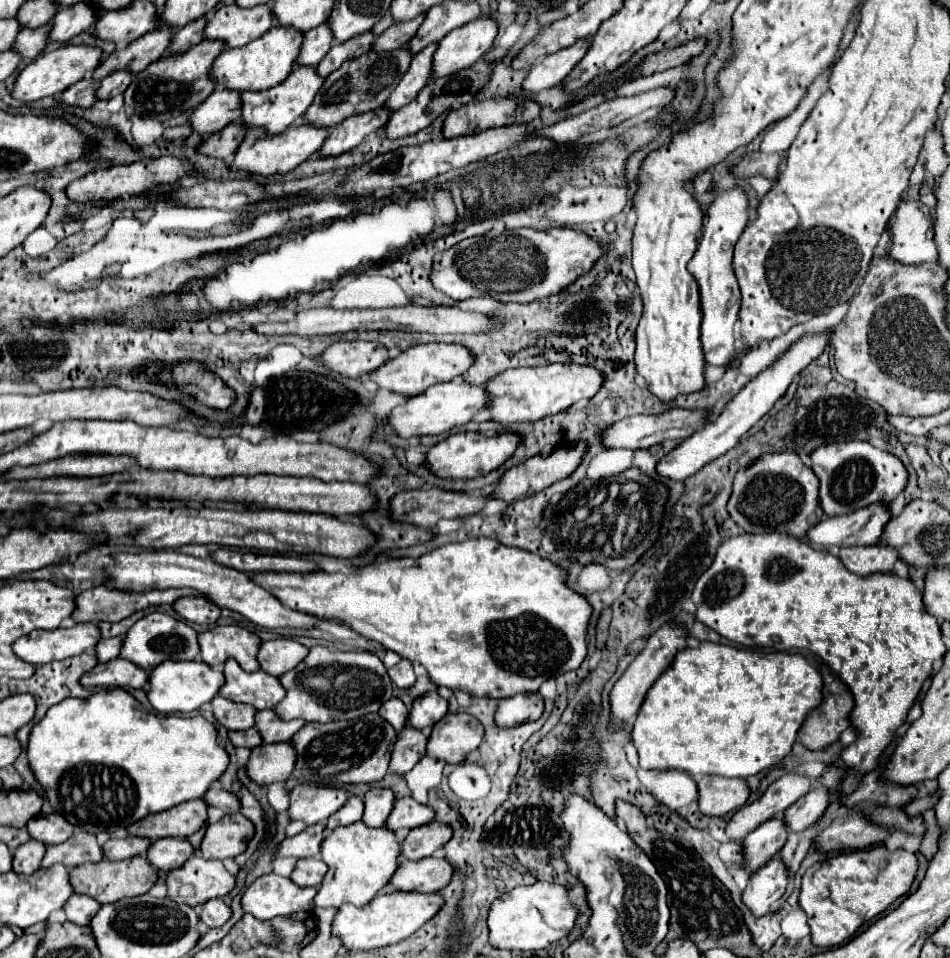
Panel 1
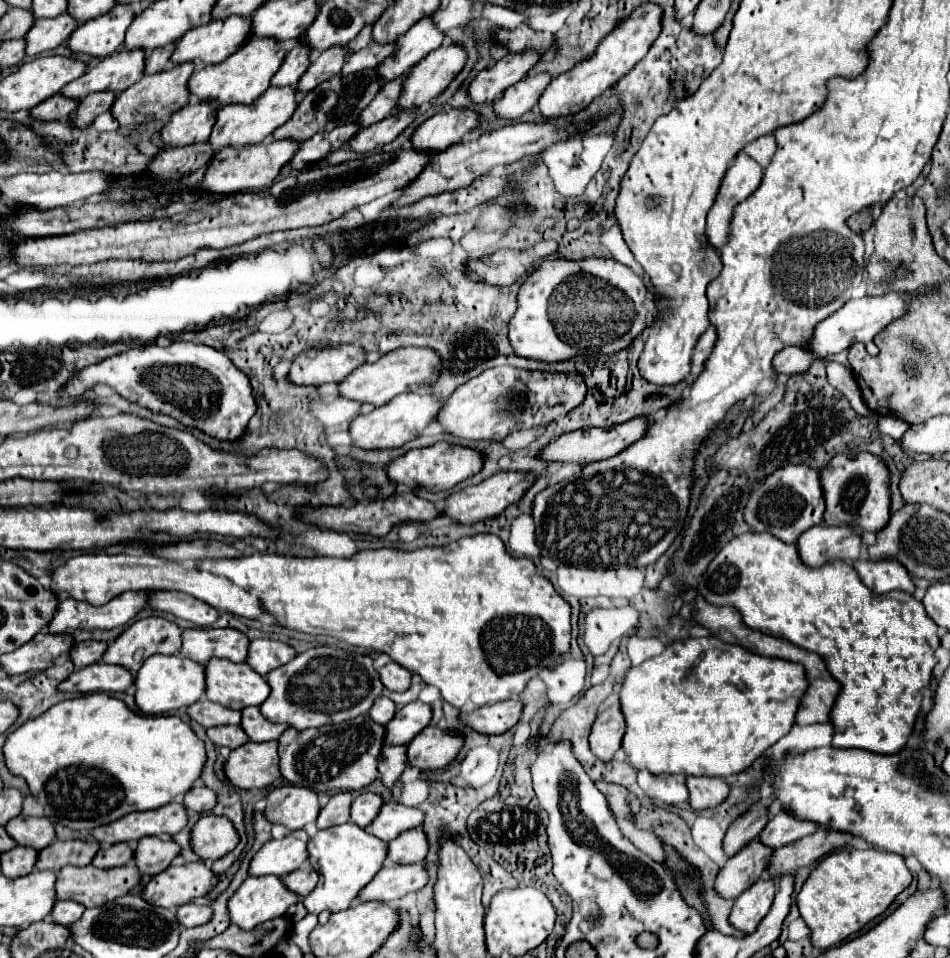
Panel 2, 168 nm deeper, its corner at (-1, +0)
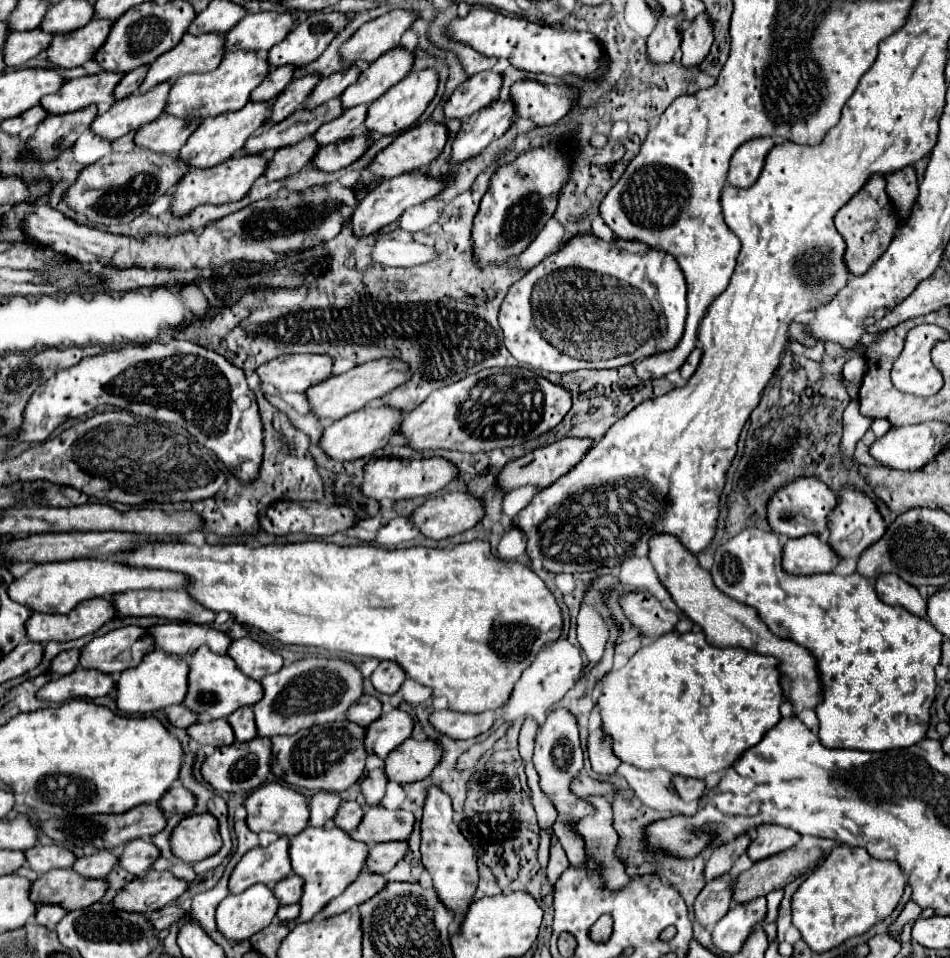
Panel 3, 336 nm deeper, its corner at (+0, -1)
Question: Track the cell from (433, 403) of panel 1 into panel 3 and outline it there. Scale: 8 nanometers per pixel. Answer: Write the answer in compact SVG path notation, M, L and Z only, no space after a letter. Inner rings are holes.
M371 404L341 420L335 420L329 428L325 428L321 436L321 448L335 460L357 460L371 456L373 452L387 446L389 440L399 432L399 420L403 420L403 412L399 408L387 404Z

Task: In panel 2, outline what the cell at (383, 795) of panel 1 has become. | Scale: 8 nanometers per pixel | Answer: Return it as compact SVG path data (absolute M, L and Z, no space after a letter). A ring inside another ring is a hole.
M358 793L352 801L350 821L356 823L358 827L366 827L378 815L380 807L382 807L382 797L380 795L376 795L376 793Z

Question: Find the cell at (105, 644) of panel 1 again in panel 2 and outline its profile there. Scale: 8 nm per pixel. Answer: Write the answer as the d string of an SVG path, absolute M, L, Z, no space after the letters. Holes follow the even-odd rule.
M82 641L82 643L72 647L70 661L74 663L76 669L82 669L86 665L92 665L92 663L100 661L106 647L108 647L108 643L104 643L104 641Z

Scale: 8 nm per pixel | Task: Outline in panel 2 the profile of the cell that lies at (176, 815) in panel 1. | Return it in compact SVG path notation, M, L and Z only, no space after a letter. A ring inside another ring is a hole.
M172 799L172 803L158 807L156 811L136 811L132 815L124 815L124 819L116 819L116 823L108 823L104 827L96 827L92 837L98 843L126 843L138 841L146 835L174 835L188 823L186 807L180 799Z

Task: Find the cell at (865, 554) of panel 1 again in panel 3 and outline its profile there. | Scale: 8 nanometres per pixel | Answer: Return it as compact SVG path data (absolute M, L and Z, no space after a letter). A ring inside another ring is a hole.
M881 574L875 580L875 592L885 604L899 604L917 616L927 614L927 602L919 596L917 588L895 574Z

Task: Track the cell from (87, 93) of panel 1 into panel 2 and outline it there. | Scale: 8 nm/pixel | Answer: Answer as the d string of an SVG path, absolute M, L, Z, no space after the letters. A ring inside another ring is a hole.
M52 95L52 99L46 99L38 107L34 107L30 111L30 117L38 119L38 121L68 121L70 115L74 113L76 105L78 103L74 99L66 99L62 95Z

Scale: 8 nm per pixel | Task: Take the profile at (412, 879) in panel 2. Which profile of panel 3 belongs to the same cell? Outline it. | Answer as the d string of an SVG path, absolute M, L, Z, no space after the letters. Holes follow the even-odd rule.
M363 870L359 874L359 880L355 880L355 884L351 884L351 888L347 888L347 892L343 892L343 896L339 896L339 900L333 900L331 904L327 904L327 910L323 910L323 912L327 916L347 912L347 910L351 910L351 906L359 906L359 904L371 900L375 894L385 890L387 884L389 884L389 880L385 876Z

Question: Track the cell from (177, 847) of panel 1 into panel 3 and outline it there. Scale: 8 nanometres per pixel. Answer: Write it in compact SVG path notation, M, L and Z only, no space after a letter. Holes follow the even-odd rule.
M131 840L123 848L123 854L119 856L119 864L127 872L131 872L135 876L141 876L147 870L151 870L153 862L159 856L161 856L161 852L153 842L149 842L149 840Z

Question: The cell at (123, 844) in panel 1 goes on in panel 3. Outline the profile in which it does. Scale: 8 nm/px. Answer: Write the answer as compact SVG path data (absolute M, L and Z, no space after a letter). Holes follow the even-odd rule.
M99 850L93 856L77 858L73 870L85 878L105 878L117 864L119 864L119 858L111 850Z

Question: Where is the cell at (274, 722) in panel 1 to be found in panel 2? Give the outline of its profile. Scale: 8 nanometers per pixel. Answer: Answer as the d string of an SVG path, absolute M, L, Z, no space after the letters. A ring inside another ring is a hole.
M246 707L242 709L242 721L240 721L240 727L244 729L244 733L248 735L250 741L272 741L272 739L278 739L284 729L288 729L288 725L274 725L274 723L268 723L260 709L258 707Z

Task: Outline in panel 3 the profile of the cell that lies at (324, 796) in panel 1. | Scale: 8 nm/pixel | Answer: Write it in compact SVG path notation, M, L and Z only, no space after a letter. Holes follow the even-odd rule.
M271 782L271 784L263 784L259 786L255 792L251 792L251 796L245 800L245 808L247 808L247 826L253 832L275 832L279 836L295 836L299 834L307 824L309 824L309 804L307 798L283 784Z

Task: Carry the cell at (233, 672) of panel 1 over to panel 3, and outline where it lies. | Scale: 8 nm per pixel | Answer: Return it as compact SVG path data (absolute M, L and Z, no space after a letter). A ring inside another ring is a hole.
M199 648L195 656L191 658L191 672L189 672L189 692L183 700L187 708L199 714L199 720L215 720L225 718L231 712L235 712L241 706L253 706L263 698L263 688L259 682L251 680L249 676L243 676L239 668L235 666L235 660L231 656L219 656L213 654L209 648Z

